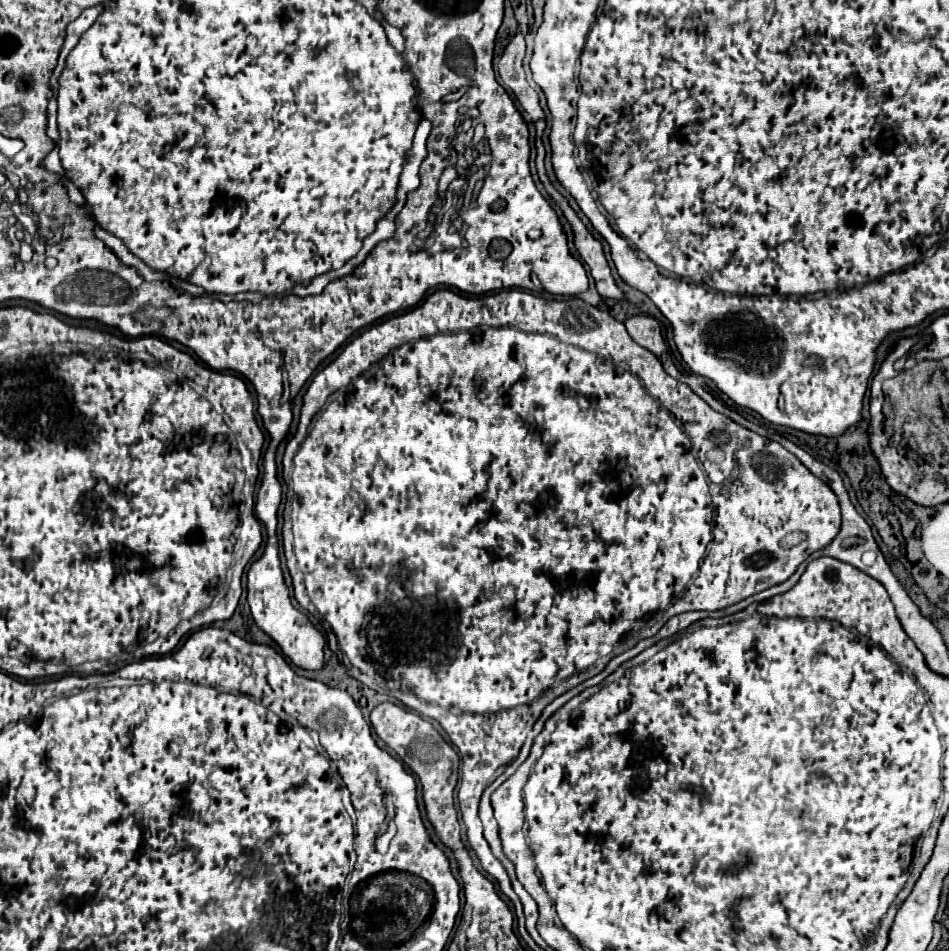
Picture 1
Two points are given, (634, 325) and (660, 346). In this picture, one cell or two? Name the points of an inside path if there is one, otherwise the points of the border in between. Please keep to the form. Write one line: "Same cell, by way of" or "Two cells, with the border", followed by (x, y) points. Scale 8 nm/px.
Same cell, by way of (638, 323)

